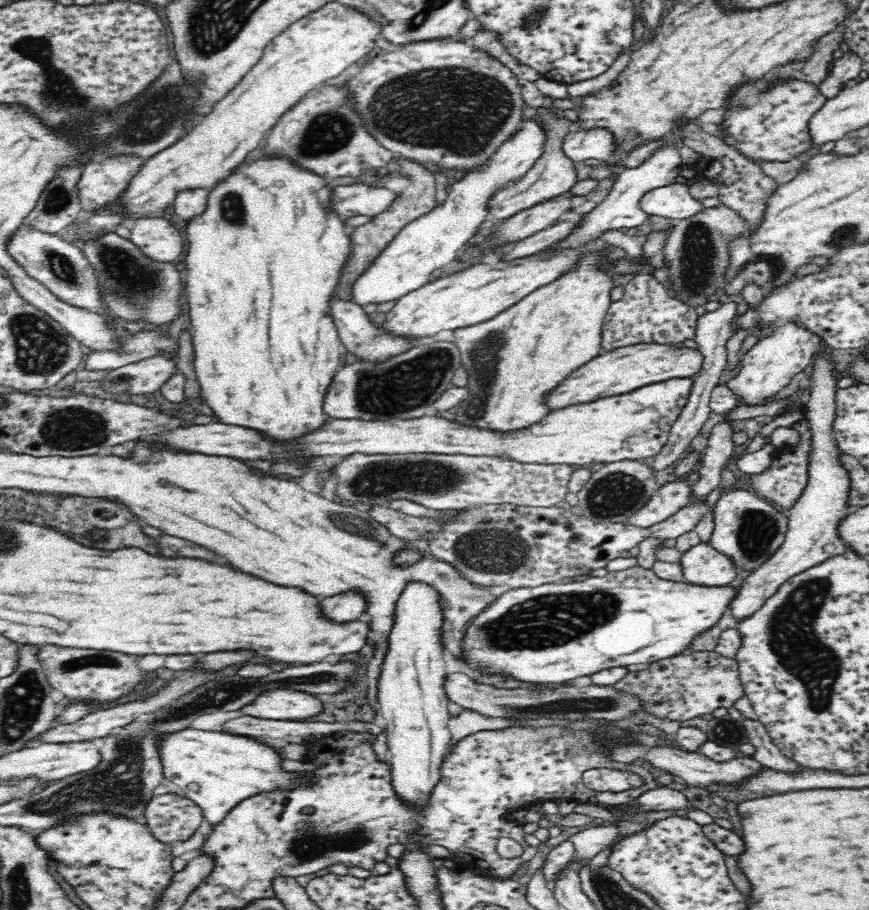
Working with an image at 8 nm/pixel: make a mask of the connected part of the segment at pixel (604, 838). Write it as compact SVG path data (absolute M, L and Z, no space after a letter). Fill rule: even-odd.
M594 826L568 837L574 845L576 860L590 860L618 836L616 826Z

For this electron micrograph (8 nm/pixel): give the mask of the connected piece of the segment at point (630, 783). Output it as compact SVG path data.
M591 768L583 774L584 784L600 793L618 793L634 790L644 784L642 776L634 771L614 768Z

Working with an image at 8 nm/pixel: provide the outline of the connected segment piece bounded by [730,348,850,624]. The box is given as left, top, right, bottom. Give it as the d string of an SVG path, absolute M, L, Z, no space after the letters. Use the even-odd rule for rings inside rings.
M817 348L814 352L814 364L812 364L812 370L810 370L810 386L809 386L809 393L807 396L807 402L805 407L808 409L806 412L806 420L808 420L808 432L809 432L809 439L810 439L810 446L809 446L809 453L807 454L807 483L802 491L802 494L793 502L793 505L788 510L789 515L789 523L787 524L787 532L785 534L784 542L778 547L778 550L774 551L774 555L770 556L762 566L758 566L756 570L752 571L750 576L744 581L744 584L741 586L741 590L739 591L739 596L736 596L734 600L732 600L730 612L732 612L732 616L734 616L734 620L738 620L738 623L742 623L744 620L751 618L753 615L762 608L762 604L768 600L768 598L772 597L777 592L777 588L780 587L784 582L787 582L788 579L792 579L794 576L801 574L803 571L808 571L810 568L814 566L823 564L824 561L828 561L832 559L834 556L838 556L838 554L843 553L845 551L846 543L844 543L844 539L840 537L840 522L850 514L850 510L848 510L848 502L850 502L850 471L846 469L846 465L842 463L842 449L838 446L836 442L836 437L834 437L834 430L833 422L835 419L835 412L836 412L836 392L838 388L838 381L840 378L841 370L836 368L836 360L834 360L834 354L830 352L830 350L825 350L825 348Z

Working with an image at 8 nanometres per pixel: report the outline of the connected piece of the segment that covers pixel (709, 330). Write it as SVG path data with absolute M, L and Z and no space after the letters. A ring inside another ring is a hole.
M726 302L717 310L712 312L706 311L706 314L702 314L702 316L696 319L694 340L696 344L698 344L700 351L704 354L704 366L696 376L691 378L692 384L688 400L682 407L678 418L672 423L666 444L660 449L657 455L654 455L654 458L652 458L649 463L654 472L672 468L672 464L678 462L678 460L680 461L686 454L686 450L690 448L690 442L700 434L700 431L704 431L710 426L708 422L708 418L710 418L710 414L712 414L712 410L710 410L710 396L712 390L719 385L719 378L724 368L726 368L726 342L736 333L734 329L732 329L732 322L734 322L736 316L736 307L737 305L735 302Z

